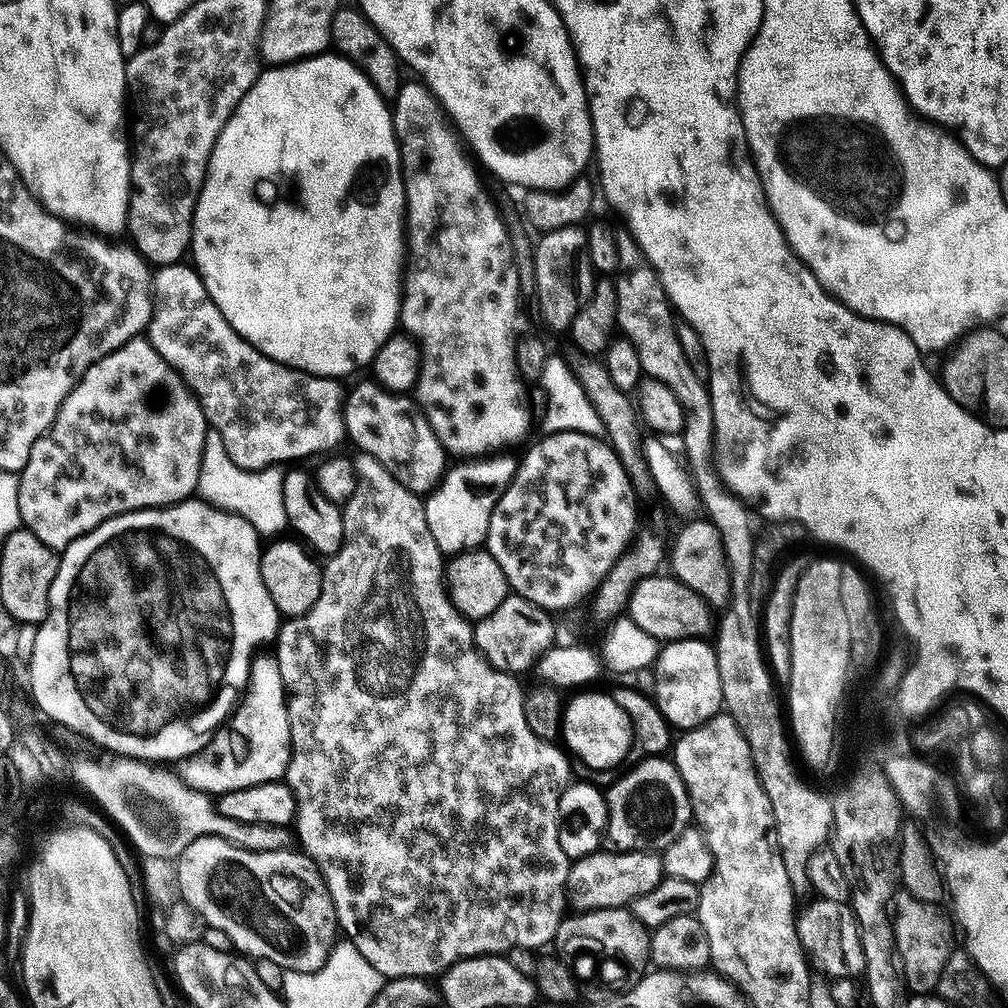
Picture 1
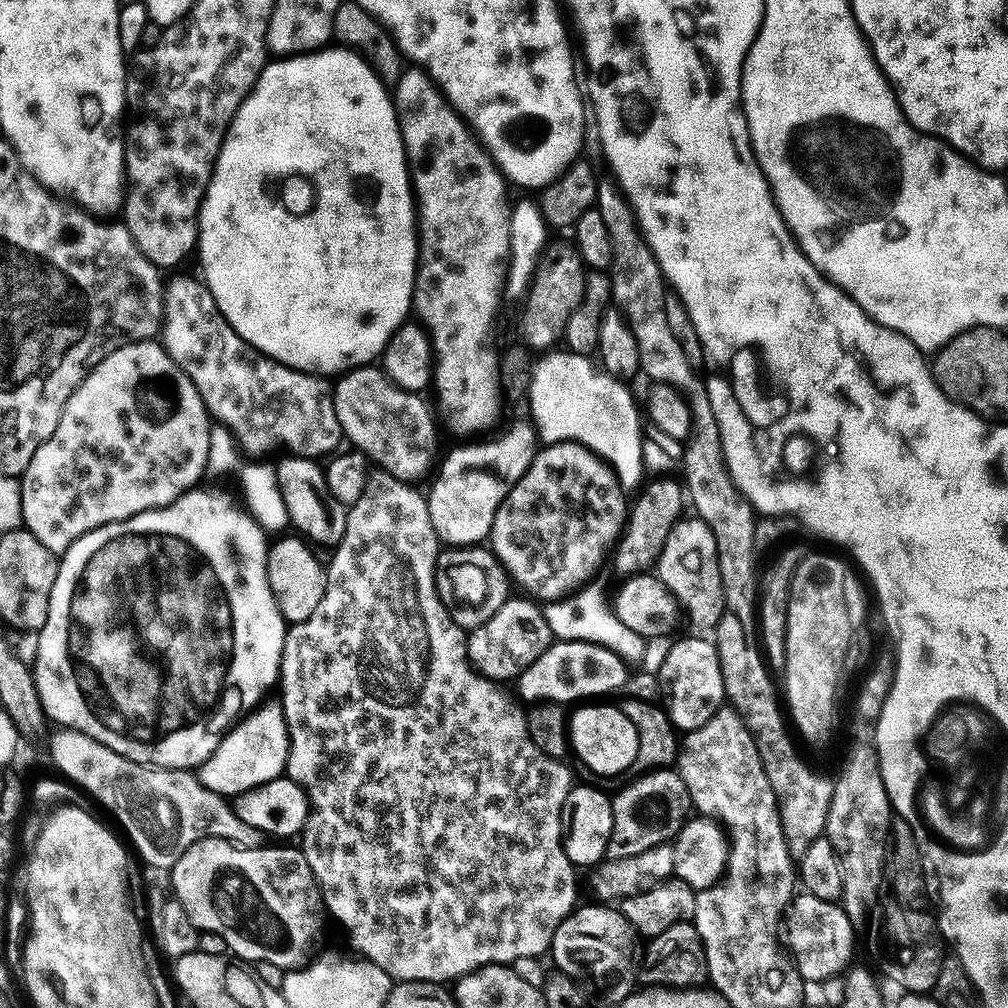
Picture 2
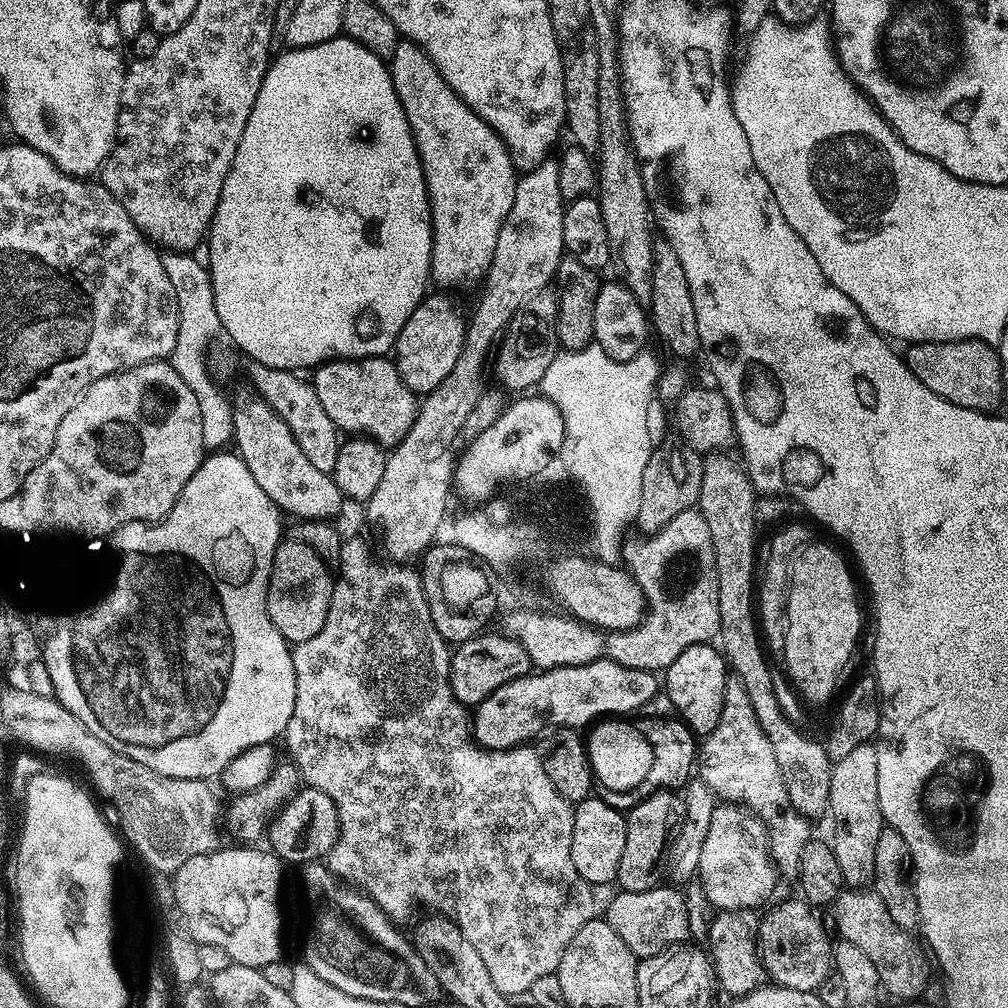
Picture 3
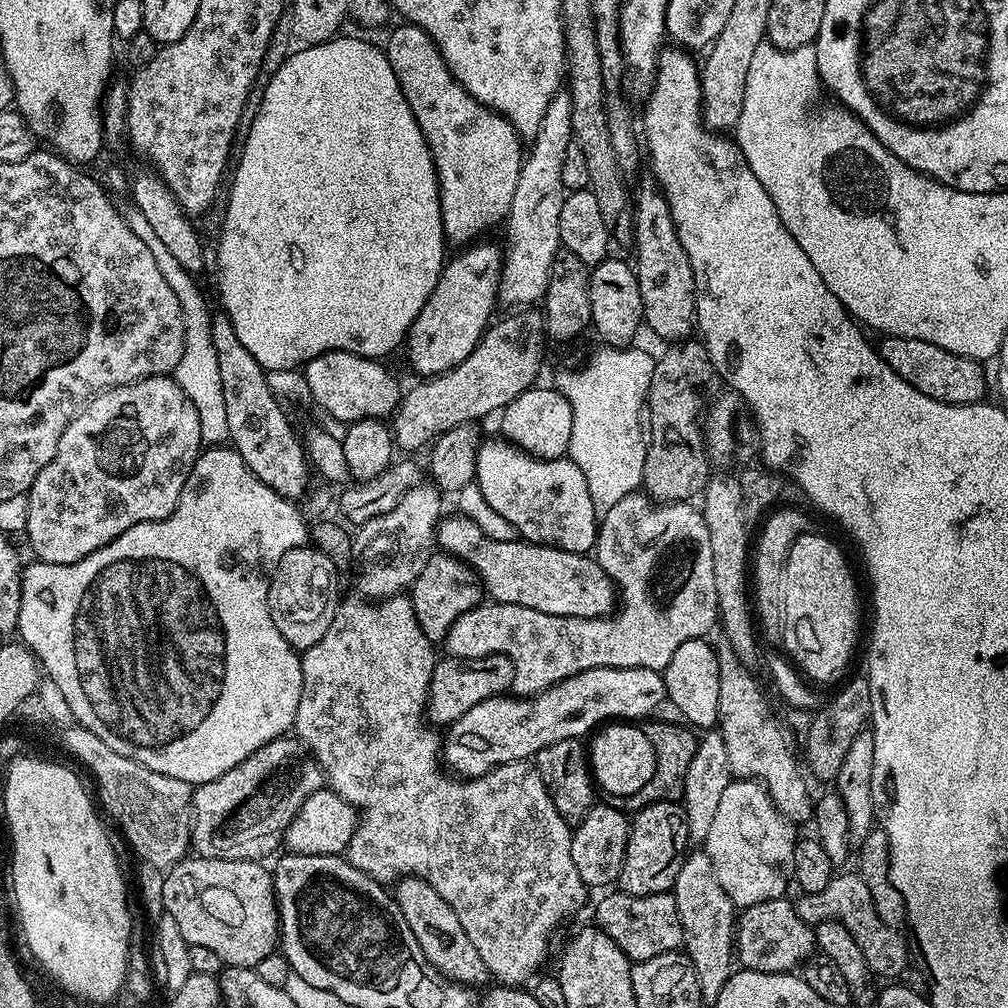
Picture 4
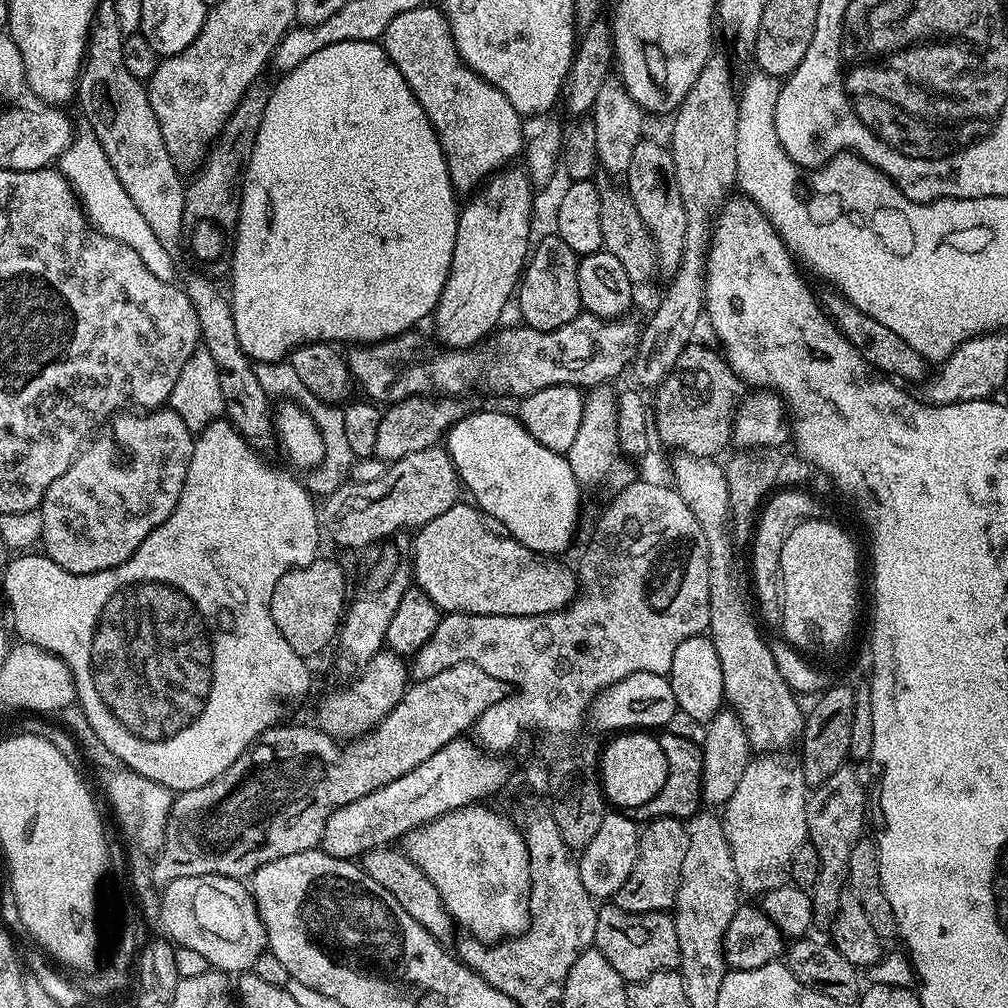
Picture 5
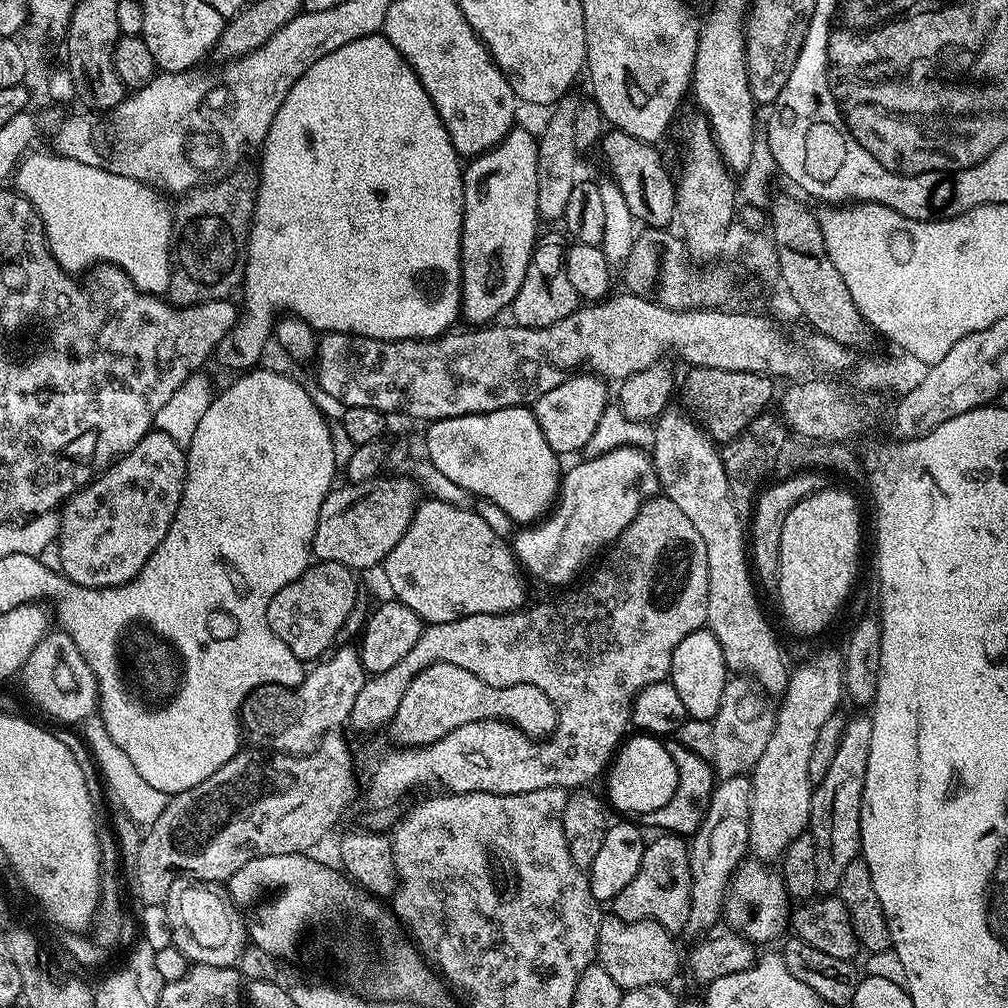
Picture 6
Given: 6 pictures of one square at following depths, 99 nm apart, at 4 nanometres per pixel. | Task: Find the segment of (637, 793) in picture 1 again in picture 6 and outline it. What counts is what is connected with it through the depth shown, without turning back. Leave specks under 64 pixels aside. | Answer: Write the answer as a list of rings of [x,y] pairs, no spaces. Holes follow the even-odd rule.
[[[656,834],[644,845],[642,866],[638,874],[630,878],[630,886],[622,890],[610,902],[610,912],[626,922],[658,922],[668,932],[683,933],[690,918],[690,898],[692,897],[692,875],[688,865],[689,841],[683,836]]]

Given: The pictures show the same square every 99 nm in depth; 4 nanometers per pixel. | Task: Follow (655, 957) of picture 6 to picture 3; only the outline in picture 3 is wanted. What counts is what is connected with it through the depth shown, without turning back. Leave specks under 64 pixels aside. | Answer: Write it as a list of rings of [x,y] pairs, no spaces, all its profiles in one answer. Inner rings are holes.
[[[653,886],[646,890],[637,892],[617,891],[617,896],[608,904],[608,909],[603,909],[603,919],[630,946],[630,950],[638,958],[652,956],[660,952],[663,948],[668,948],[671,944],[678,944],[689,939],[690,929],[688,927],[688,905],[689,901],[684,900],[680,893],[681,889],[676,886],[659,888]]]

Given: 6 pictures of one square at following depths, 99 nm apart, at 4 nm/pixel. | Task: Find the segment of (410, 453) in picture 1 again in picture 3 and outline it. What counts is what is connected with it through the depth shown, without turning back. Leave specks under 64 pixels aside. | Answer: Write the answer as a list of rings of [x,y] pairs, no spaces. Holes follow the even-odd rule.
[[[384,356],[363,360],[329,360],[315,369],[310,383],[316,388],[322,410],[330,414],[337,429],[344,434],[359,434],[375,440],[385,449],[400,444],[416,421],[418,400],[404,385],[395,363]]]

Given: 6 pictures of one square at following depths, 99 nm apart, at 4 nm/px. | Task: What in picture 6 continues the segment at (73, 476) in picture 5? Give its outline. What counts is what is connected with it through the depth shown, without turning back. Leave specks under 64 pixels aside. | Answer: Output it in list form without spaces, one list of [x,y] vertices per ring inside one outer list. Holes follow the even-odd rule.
[[[147,432],[130,451],[64,501],[58,512],[59,571],[83,588],[129,584],[166,538],[187,473],[185,449],[165,433]]]

